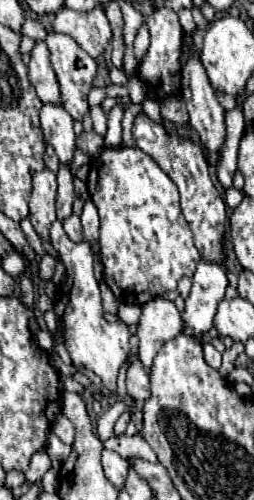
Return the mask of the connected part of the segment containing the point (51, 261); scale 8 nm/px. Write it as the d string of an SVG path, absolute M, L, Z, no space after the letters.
M43 256L41 262L39 262L39 280L41 282L49 282L53 278L53 272L55 272L55 258L51 256Z

